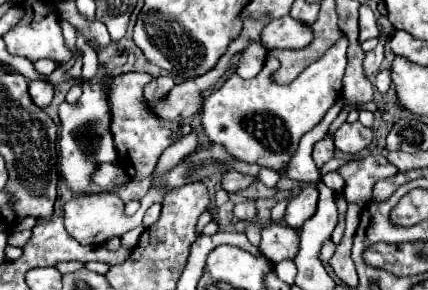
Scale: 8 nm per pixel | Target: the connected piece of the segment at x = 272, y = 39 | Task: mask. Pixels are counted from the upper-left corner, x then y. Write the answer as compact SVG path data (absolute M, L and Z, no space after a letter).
M286 16L284 20L274 20L264 26L260 42L266 50L274 48L304 48L312 40L312 28L300 24Z

